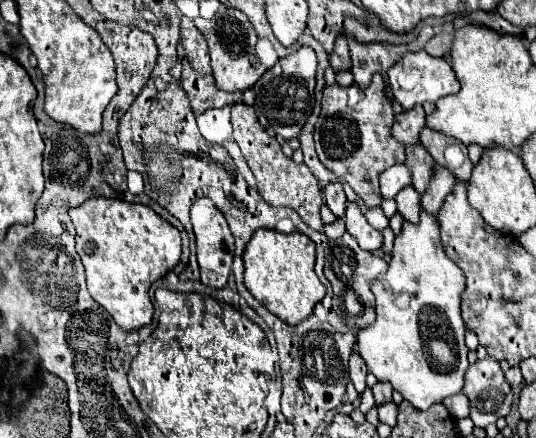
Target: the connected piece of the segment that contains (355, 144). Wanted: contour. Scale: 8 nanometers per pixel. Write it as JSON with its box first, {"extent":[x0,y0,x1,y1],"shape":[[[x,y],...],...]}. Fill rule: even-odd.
{"extent":[315,74,405,208],"shape":[[[375,74],[365,90],[357,90],[359,100],[353,102],[353,108],[347,106],[349,90],[337,84],[323,90],[323,110],[315,124],[315,146],[323,166],[343,178],[365,200],[367,208],[375,208],[383,198],[379,192],[379,174],[393,164],[405,162],[405,146],[391,136],[393,108],[383,94],[381,74]]]}

